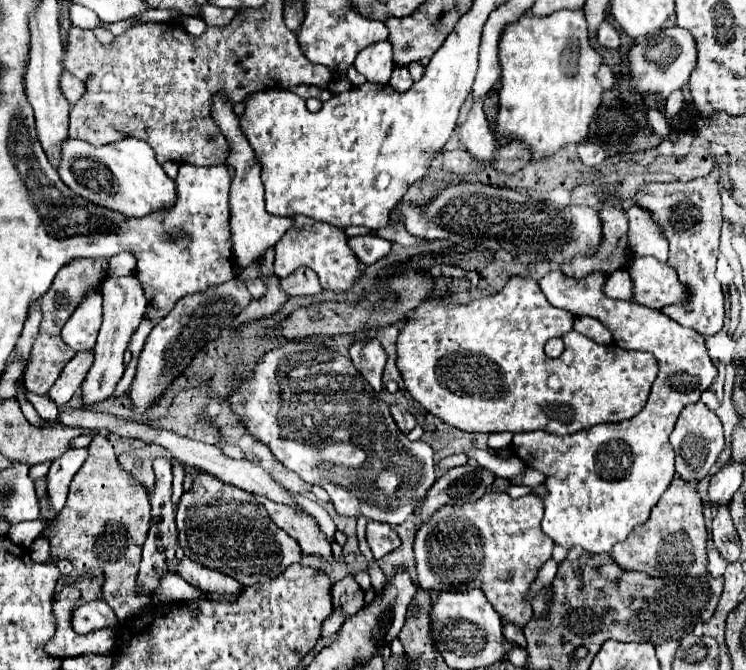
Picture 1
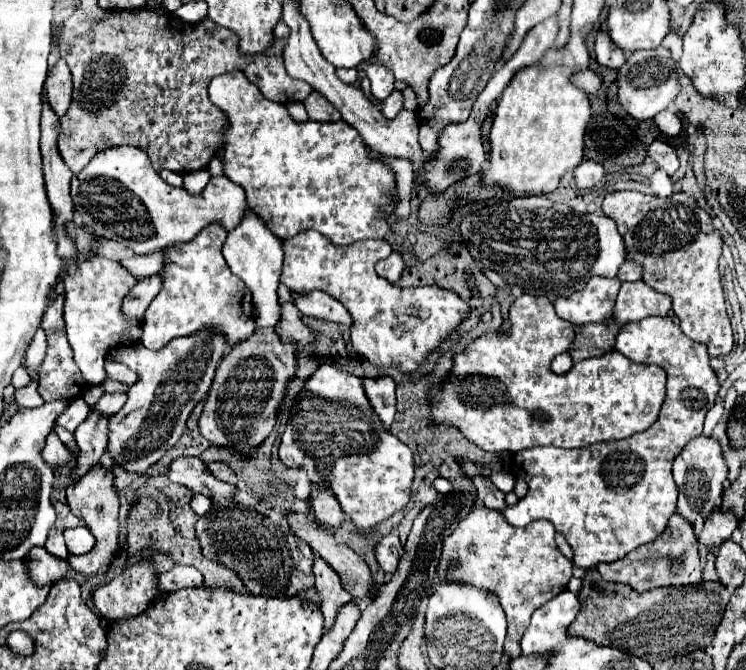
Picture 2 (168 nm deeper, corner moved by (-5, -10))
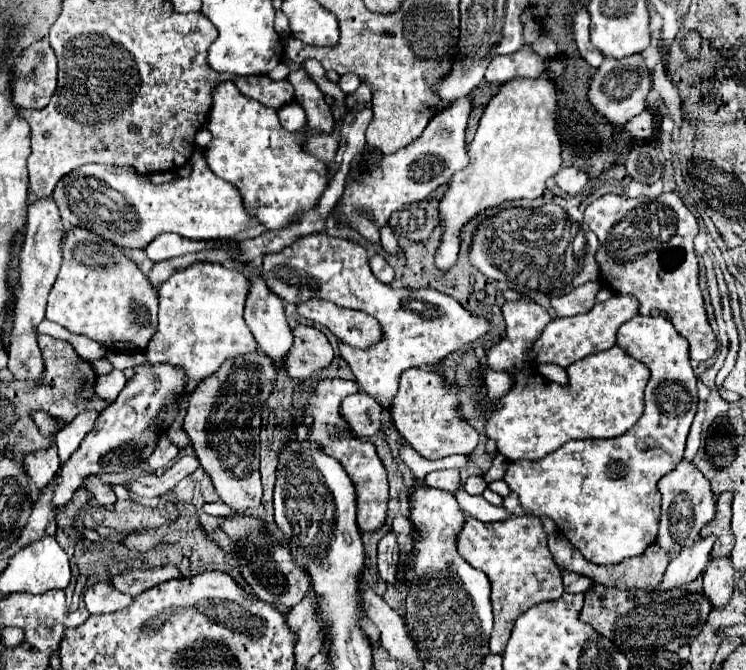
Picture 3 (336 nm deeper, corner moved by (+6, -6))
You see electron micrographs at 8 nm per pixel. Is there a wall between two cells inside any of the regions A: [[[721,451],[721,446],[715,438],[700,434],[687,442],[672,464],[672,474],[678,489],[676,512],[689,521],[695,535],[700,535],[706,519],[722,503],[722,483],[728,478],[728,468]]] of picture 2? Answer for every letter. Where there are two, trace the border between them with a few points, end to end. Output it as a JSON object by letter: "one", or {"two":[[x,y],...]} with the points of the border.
{"A":"one"}

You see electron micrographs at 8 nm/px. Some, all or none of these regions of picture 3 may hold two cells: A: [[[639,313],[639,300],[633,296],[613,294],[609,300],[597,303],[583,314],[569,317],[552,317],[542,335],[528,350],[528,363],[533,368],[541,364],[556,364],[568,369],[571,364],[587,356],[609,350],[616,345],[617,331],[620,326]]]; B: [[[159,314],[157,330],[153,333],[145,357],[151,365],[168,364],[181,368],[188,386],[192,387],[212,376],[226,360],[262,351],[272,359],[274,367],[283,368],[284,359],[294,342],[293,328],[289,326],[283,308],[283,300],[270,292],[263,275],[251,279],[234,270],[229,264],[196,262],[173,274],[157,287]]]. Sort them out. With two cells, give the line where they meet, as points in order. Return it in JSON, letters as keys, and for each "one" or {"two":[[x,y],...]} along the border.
{"A":"one","B":{"two":[[248,280],[249,289],[242,314],[258,349]]}}

